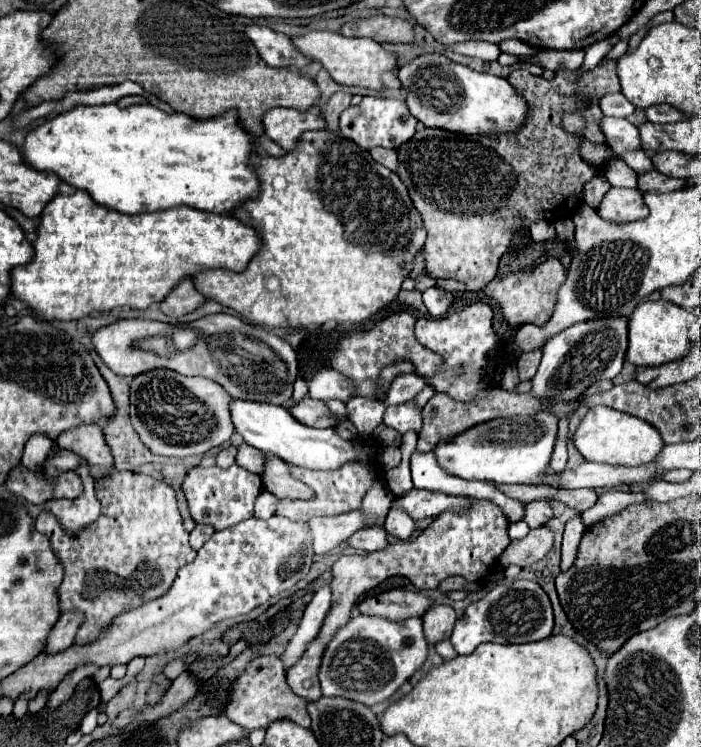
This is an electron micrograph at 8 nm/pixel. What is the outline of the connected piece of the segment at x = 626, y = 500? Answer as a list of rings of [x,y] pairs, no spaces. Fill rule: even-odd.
[[[606,491],[598,497],[596,505],[582,511],[580,513],[580,519],[584,523],[584,527],[592,527],[620,511],[624,511],[628,505],[634,505],[634,503],[648,503],[652,501],[648,495],[644,493],[624,493],[624,491]]]

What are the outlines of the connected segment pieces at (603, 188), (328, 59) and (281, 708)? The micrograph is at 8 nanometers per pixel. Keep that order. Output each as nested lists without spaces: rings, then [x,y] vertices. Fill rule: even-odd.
[[[602,173],[594,175],[584,185],[584,203],[588,203],[590,207],[596,207],[596,203],[600,203],[600,199],[606,195],[608,189],[610,189],[610,183],[608,183],[606,175],[602,175]]]
[[[310,31],[306,35],[296,35],[290,39],[292,45],[308,59],[320,61],[322,67],[330,73],[336,83],[342,85],[360,85],[370,89],[382,89],[380,75],[384,71],[396,69],[396,57],[386,53],[374,39],[366,37],[344,37],[336,31]]]
[[[268,655],[268,657],[258,657],[254,659],[234,681],[232,687],[232,699],[226,707],[226,715],[234,721],[240,723],[244,729],[254,731],[254,729],[268,729],[274,721],[288,719],[298,723],[300,727],[308,729],[310,727],[310,715],[306,711],[306,701],[298,697],[286,683],[286,675],[280,663],[280,657]]]

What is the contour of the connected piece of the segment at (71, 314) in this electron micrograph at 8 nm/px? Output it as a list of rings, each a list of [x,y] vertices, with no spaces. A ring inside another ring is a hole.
[[[76,191],[72,195],[56,195],[44,207],[32,247],[32,261],[10,271],[10,293],[44,321],[72,321],[86,317],[94,309],[112,311],[114,307],[124,305],[132,309],[146,309],[152,303],[160,303],[180,279],[192,277],[204,269],[224,267],[244,271],[252,255],[260,249],[260,237],[252,227],[230,215],[208,213],[194,207],[124,215],[96,205],[88,193]]]

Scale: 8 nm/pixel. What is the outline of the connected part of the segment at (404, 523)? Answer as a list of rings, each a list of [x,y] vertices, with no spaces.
[[[396,505],[390,509],[384,527],[386,527],[388,533],[392,533],[392,535],[396,535],[400,539],[408,539],[412,535],[412,531],[416,529],[412,517],[406,511],[402,511],[400,507],[396,507]]]

